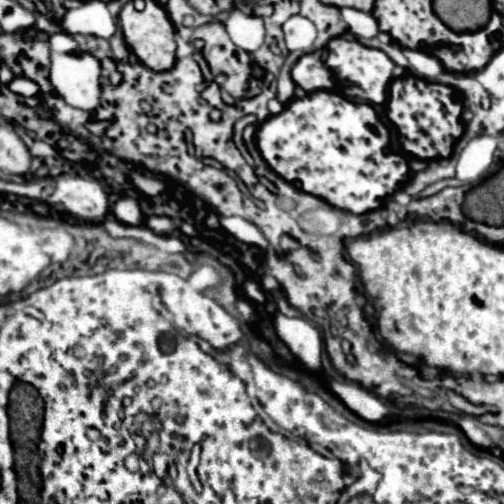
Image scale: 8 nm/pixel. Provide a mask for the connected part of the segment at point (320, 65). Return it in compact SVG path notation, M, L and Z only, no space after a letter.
M336 37L336 39L330 39L322 49L302 55L292 67L292 79L306 93L318 91L318 89L328 89L328 91L342 89L346 97L352 101L382 105L386 101L386 91L392 81L392 69L394 69L394 63L386 53L364 47L356 39L348 41L344 37Z

